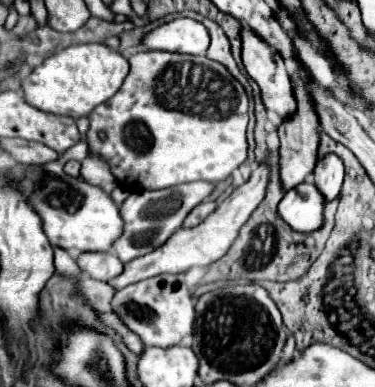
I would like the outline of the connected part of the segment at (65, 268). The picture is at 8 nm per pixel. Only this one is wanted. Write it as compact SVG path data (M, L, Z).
M54 248L54 266L60 274L64 274L68 278L80 276L80 268L76 266L76 260L72 260L64 248Z

